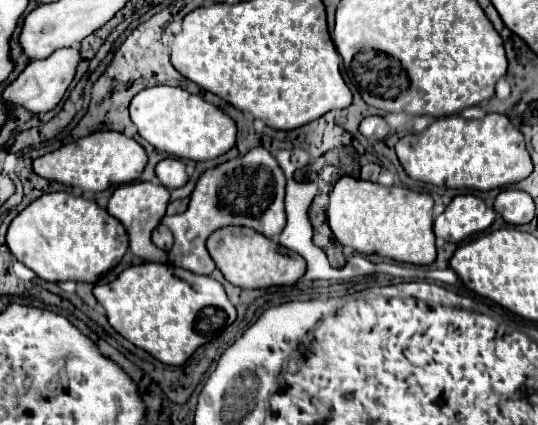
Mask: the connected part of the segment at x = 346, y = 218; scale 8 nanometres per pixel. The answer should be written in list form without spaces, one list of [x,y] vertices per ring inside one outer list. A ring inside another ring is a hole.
[[[342,176],[330,194],[328,224],[342,246],[350,246],[360,254],[378,254],[396,262],[428,266],[436,260],[432,208],[434,200],[428,194]]]

